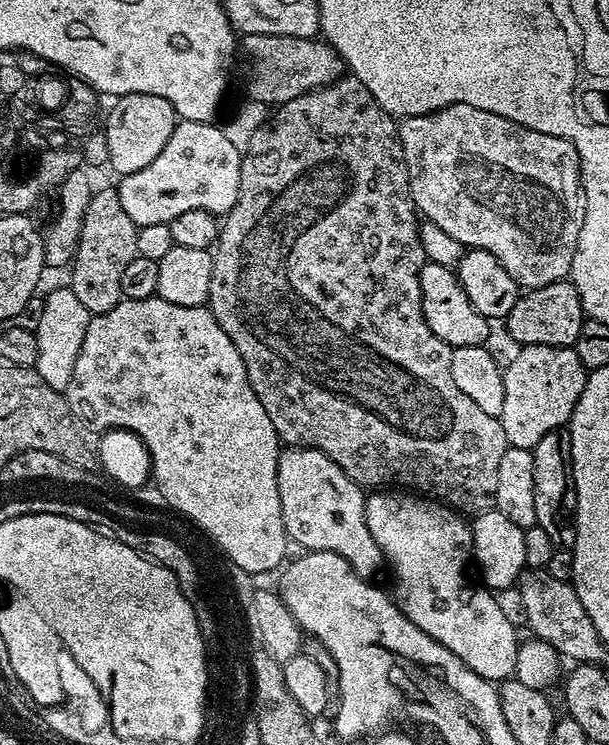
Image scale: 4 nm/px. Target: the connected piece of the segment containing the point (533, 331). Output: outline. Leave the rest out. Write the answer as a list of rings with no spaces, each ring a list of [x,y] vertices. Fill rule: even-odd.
[[[571,279],[550,282],[541,288],[525,291],[520,301],[506,317],[506,329],[512,340],[520,346],[537,344],[538,346],[562,346],[571,348],[578,338],[585,322],[584,307],[578,298],[578,290]]]

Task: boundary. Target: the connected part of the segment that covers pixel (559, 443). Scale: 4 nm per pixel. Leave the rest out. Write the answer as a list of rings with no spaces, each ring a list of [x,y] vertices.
[[[567,427],[550,430],[532,449],[536,527],[546,530],[557,550],[570,550],[576,541],[576,483],[572,477],[570,434]]]

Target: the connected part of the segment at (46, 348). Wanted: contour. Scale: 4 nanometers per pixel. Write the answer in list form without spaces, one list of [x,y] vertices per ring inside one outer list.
[[[70,286],[56,288],[46,298],[38,324],[34,326],[38,342],[38,358],[34,367],[39,377],[55,392],[68,388],[91,317],[91,312],[86,310]]]

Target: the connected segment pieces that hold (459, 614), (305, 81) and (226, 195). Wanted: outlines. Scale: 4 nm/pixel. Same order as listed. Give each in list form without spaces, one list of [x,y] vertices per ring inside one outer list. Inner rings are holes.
[[[408,490],[373,491],[365,499],[364,509],[366,526],[370,526],[370,534],[374,534],[374,542],[378,542],[387,567],[392,567],[392,580],[396,583],[394,599],[402,614],[406,614],[406,618],[410,618],[418,630],[442,642],[450,654],[458,654],[458,658],[462,658],[462,662],[466,662],[466,666],[480,676],[500,678],[514,673],[518,647],[517,625],[506,622],[502,610],[498,610],[495,595],[483,583],[475,579],[472,581],[467,576],[468,564],[470,568],[473,563],[471,523],[457,509]]]
[[[244,36],[242,52],[248,55],[248,73],[244,76],[244,88],[247,99],[262,102],[269,106],[279,106],[290,102],[290,98],[298,98],[304,92],[315,88],[324,88],[340,79],[346,65],[332,45],[320,38],[290,38],[289,36]]]
[[[180,120],[174,134],[170,134],[170,142],[162,146],[162,154],[150,166],[119,177],[122,206],[137,228],[166,224],[178,218],[178,214],[186,214],[186,210],[226,214],[240,190],[241,159],[242,155],[234,150],[219,123]]]

